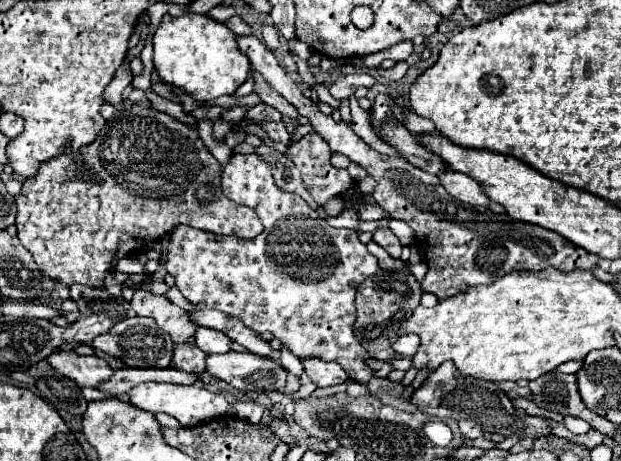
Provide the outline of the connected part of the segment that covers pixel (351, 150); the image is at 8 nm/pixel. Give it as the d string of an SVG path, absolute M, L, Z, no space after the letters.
M254 35L252 37L238 37L238 47L250 59L250 65L254 69L252 77L256 81L254 91L262 97L262 101L266 105L272 105L282 115L286 115L294 121L298 121L300 115L308 117L314 131L330 145L332 151L344 153L350 161L364 167L366 173L376 179L376 191L374 191L376 203L392 219L406 221L416 233L418 249L424 253L424 257L428 261L428 273L422 281L424 291L434 293L440 299L444 299L444 297L462 293L470 285L492 283L514 269L516 271L522 271L522 269L542 271L546 267L556 267L560 271L572 271L572 269L592 269L600 261L596 255L586 253L584 249L580 249L572 241L568 241L552 231L548 231L548 253L546 253L546 249L544 249L546 229L544 227L538 227L532 223L522 223L522 221L512 221L506 213L496 215L490 209L476 209L472 205L464 205L462 201L456 201L442 185L436 185L436 183L440 183L440 179L436 175L424 173L422 169L418 169L416 165L410 165L402 157L388 157L388 155L374 151L352 131L352 127L346 121L334 121L330 115L324 115L312 99L306 99L302 95L302 91L296 87L296 83L278 65L272 51L266 45L262 45Z

